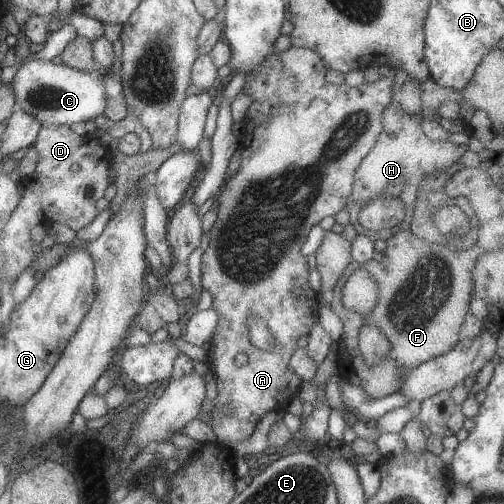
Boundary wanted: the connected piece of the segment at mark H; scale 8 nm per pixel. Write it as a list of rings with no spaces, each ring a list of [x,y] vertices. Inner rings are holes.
[[[392,100],[388,106],[385,106],[382,115],[382,132],[356,169],[351,193],[346,199],[345,209],[349,213],[349,223],[357,235],[365,236],[372,242],[387,241],[395,232],[409,228],[416,191],[422,178],[452,166],[468,150],[467,144],[457,145],[449,141],[430,140],[423,134],[420,122],[421,120],[404,114],[396,101]],[[378,197],[400,199],[406,216],[391,229],[369,231],[358,224],[358,213],[367,202]]]

